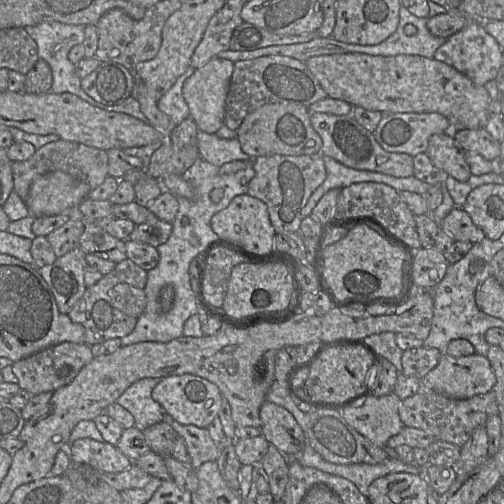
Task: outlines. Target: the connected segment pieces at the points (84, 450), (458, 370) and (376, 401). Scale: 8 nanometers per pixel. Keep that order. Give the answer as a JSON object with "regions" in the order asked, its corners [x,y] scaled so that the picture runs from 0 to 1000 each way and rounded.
{"regions":[[[[159,869],[137,881],[135,901],[143,923],[177,923],[214,938],[248,935],[264,921],[232,885],[179,869]]],[[[946,700],[919,708],[877,702],[869,722],[835,756],[867,780],[923,794],[972,778],[984,746],[964,706]]],[[[782,778],[758,786],[736,784],[716,806],[683,810],[677,823],[734,879],[764,889],[768,875],[804,847],[792,827],[794,798]]]]}

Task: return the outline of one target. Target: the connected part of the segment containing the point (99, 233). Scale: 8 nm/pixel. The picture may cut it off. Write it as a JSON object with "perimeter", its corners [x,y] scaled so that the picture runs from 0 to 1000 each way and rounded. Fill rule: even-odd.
{"perimeter":[[[169,437],[157,490],[171,504],[185,504],[226,522],[236,522],[252,512],[248,478],[216,466],[183,437]]]}

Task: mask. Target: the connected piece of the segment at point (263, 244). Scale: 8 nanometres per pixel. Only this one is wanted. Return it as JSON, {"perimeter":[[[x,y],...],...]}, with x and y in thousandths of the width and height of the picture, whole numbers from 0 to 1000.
{"perimeter":[[[492,385],[466,389],[446,415],[421,429],[417,446],[440,476],[466,482],[500,506],[534,510],[550,500],[542,494],[548,460],[538,444],[528,405]]]}

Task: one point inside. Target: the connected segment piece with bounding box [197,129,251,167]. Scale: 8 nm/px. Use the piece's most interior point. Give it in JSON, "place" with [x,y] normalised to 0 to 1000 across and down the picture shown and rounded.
{"place":[433,300]}

